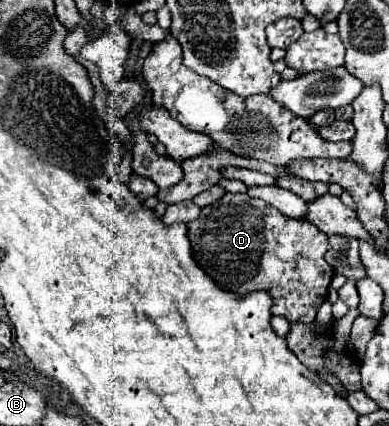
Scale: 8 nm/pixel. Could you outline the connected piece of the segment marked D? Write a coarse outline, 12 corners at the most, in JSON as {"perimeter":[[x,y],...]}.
{"perimeter":[[224,194],[188,224],[222,290],[264,290],[314,322],[334,276],[328,236]]}

